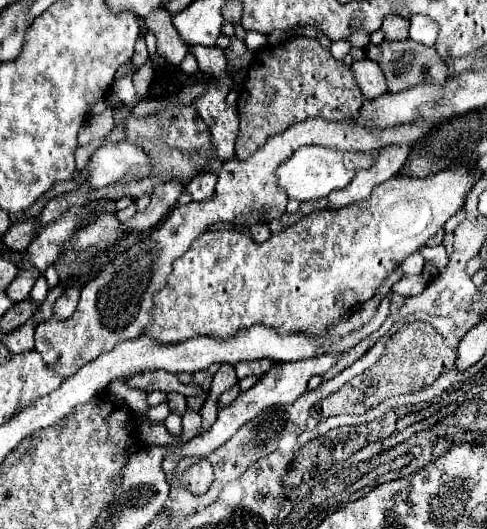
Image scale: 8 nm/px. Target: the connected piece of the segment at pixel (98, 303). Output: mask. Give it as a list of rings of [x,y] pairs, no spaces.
[[[308,118],[302,122],[292,124],[290,128],[286,128],[284,132],[270,136],[266,140],[266,144],[262,148],[258,148],[248,160],[226,160],[218,172],[218,182],[216,182],[216,190],[208,200],[202,202],[190,202],[184,206],[176,206],[172,210],[172,214],[164,220],[164,224],[160,224],[160,228],[154,228],[148,236],[144,236],[142,240],[130,244],[126,250],[118,252],[110,262],[106,262],[98,274],[82,288],[82,296],[78,302],[76,312],[68,318],[68,320],[56,320],[56,316],[52,316],[46,322],[40,322],[36,326],[36,336],[34,336],[34,350],[42,356],[44,362],[50,364],[50,368],[60,374],[60,376],[72,376],[76,370],[80,370],[84,364],[88,364],[90,360],[94,360],[96,356],[110,352],[118,342],[122,340],[130,340],[130,338],[138,338],[144,328],[150,324],[150,310],[154,304],[154,296],[156,292],[160,292],[160,286],[166,284],[166,278],[172,272],[172,262],[176,258],[180,258],[190,246],[192,242],[206,232],[206,228],[210,224],[216,222],[228,222],[234,226],[252,226],[252,224],[264,224],[270,222],[278,216],[282,216],[286,212],[286,202],[288,196],[278,188],[276,184],[276,166],[286,160],[288,156],[292,156],[292,152],[296,152],[296,148],[300,146],[308,146],[308,144],[320,144],[320,146],[328,146],[328,148],[338,148],[338,150],[378,150],[386,144],[414,144],[416,140],[420,140],[428,130],[432,128],[432,124],[424,124],[424,120],[418,120],[416,124],[400,124],[400,128],[384,128],[384,132],[372,132],[372,128],[356,128],[356,124],[352,124],[352,120],[324,120],[324,118]]]

